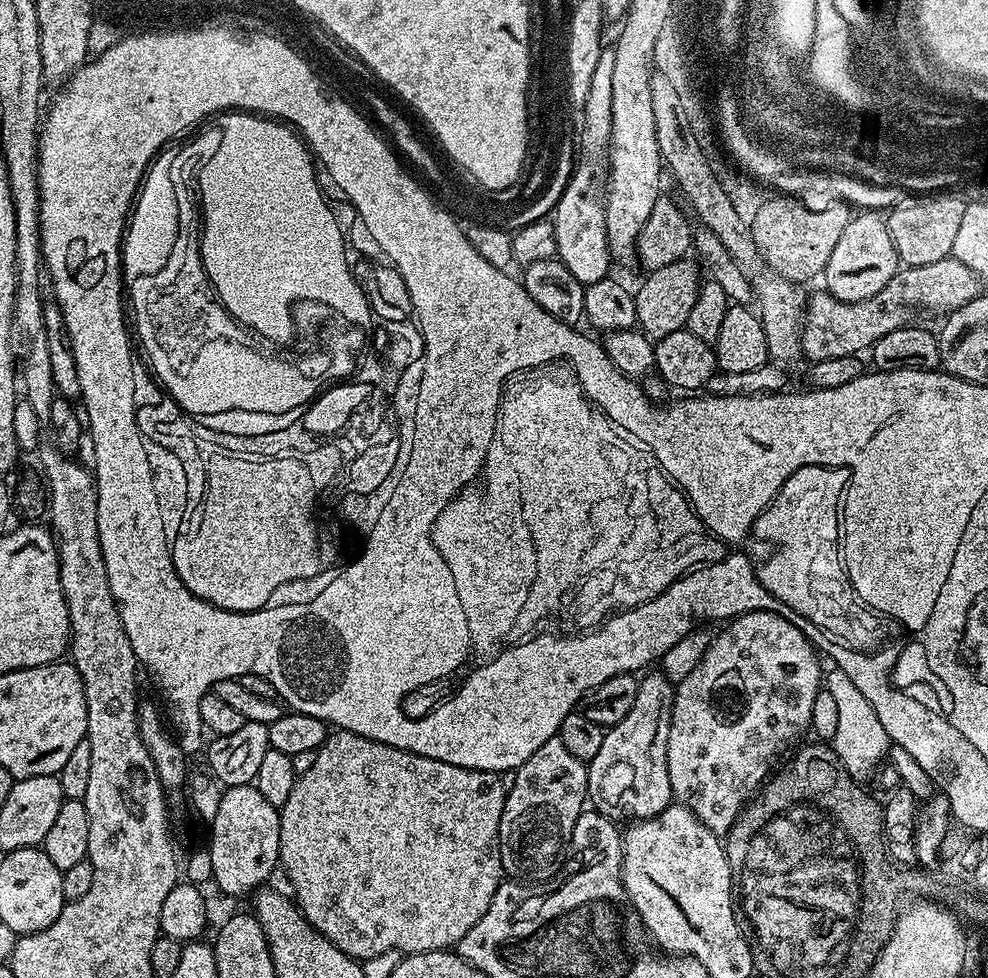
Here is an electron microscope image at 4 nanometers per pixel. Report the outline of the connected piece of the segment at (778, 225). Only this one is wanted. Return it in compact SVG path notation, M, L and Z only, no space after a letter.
M783 195L781 200L767 204L758 218L752 221L750 231L755 251L769 264L771 271L784 280L804 282L821 275L830 262L834 246L846 230L850 219L850 208L845 203L834 203L826 210L810 210L802 202Z

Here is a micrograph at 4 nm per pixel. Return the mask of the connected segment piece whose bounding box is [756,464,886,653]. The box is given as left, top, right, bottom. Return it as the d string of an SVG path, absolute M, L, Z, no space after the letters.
M815 464L796 470L756 524L758 568L772 594L784 598L783 607L808 614L810 618L816 614L832 632L868 653L868 646L877 651L885 643L886 632L883 619L858 600L844 568L840 513L850 483L851 472L843 466L830 468Z

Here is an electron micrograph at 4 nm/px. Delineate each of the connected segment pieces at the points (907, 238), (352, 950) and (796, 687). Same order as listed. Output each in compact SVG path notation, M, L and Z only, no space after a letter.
M948 190L939 194L920 194L913 200L897 204L887 213L890 242L898 254L901 265L909 268L930 266L930 262L942 262L949 259L954 246L954 237L962 223L962 214L966 203L965 197L951 196Z
M333 731L328 739L324 741L323 746L316 749L317 758L314 766L307 770L306 774L296 777L294 782L294 790L290 790L290 798L286 798L284 805L280 807L280 862L279 867L284 868L284 872L288 875L288 880L292 883L292 888L296 891L294 895L295 903L298 905L308 923L316 929L320 935L326 937L334 946L338 946L338 950L342 950L352 959L361 962L372 960L375 956L384 956L387 952L400 952L396 954L411 954L413 952L442 952L452 950L459 945L462 938L466 938L466 930L470 930L470 926L474 926L474 922L478 922L478 918L482 918L482 914L486 914L486 910L492 905L492 899L496 892L501 891L502 885L500 880L504 876L504 867L500 861L500 823L502 822L502 810L504 809L504 798L506 795L506 784L504 784L499 775L494 772L483 772L482 770L470 770L462 766L450 766L450 762L438 762L434 758L426 758L422 754L414 754L406 750L398 750L394 746L386 746L382 742L374 742L370 738L362 738L353 732Z
M744 612L741 616L731 619L723 625L724 628L716 637L707 641L707 648L697 665L691 670L686 678L682 678L674 688L674 695L670 700L668 713L668 737L666 738L666 762L670 774L670 786L675 803L683 804L689 808L711 832L723 837L734 826L734 822L744 811L744 805L760 791L762 785L769 779L773 771L772 763L776 755L799 734L803 728L809 727L812 711L814 710L814 698L822 691L820 684L820 660L817 649L786 618L782 618L779 612Z

